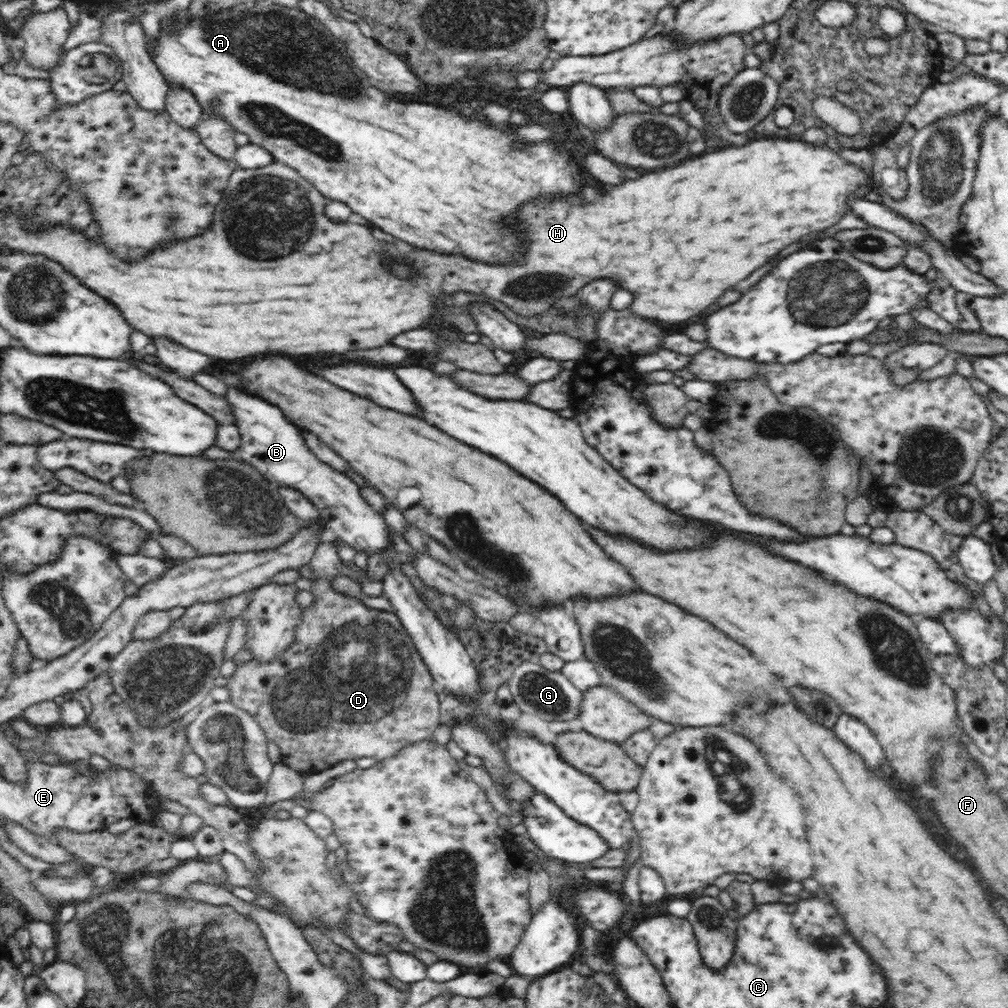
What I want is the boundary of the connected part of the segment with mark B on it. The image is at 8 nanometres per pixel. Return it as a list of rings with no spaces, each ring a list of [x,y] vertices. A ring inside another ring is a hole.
[[[228,386],[228,392],[224,394],[225,399],[234,407],[236,414],[235,424],[238,426],[241,433],[241,443],[238,448],[237,457],[244,463],[250,463],[254,468],[258,469],[267,481],[278,483],[280,487],[290,487],[298,490],[306,498],[312,501],[312,504],[318,509],[319,515],[324,522],[324,526],[332,528],[338,536],[338,539],[343,540],[356,550],[356,553],[366,553],[368,557],[380,555],[384,550],[388,550],[390,543],[390,529],[384,517],[377,510],[368,504],[368,501],[359,494],[359,487],[346,476],[332,468],[329,464],[322,462],[308,448],[306,441],[302,437],[300,428],[292,424],[278,406],[262,400],[262,398],[250,398],[248,392],[244,392],[238,386]]]

